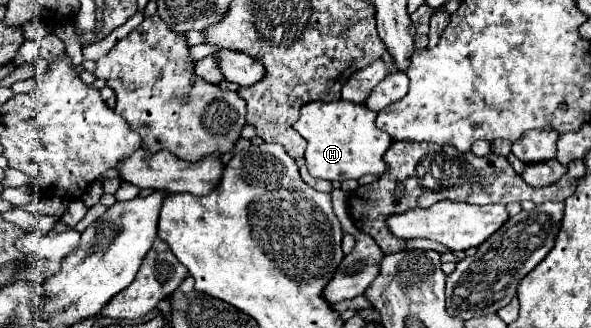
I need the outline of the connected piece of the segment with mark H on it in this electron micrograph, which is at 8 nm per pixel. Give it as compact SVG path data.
M314 101L300 109L300 117L294 123L294 129L306 139L306 167L308 173L316 179L326 181L346 181L360 179L362 175L382 175L388 171L382 155L392 145L392 137L386 137L374 125L374 111L366 105L350 101L322 103Z

